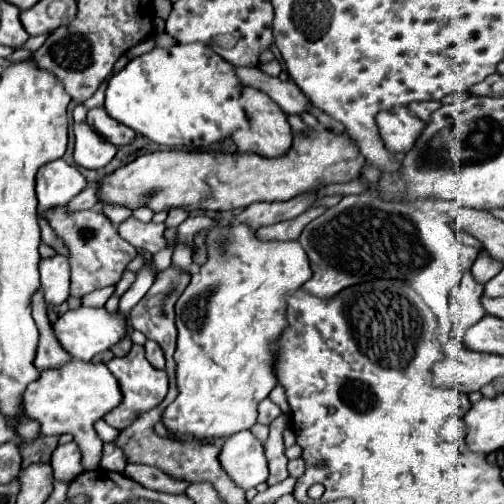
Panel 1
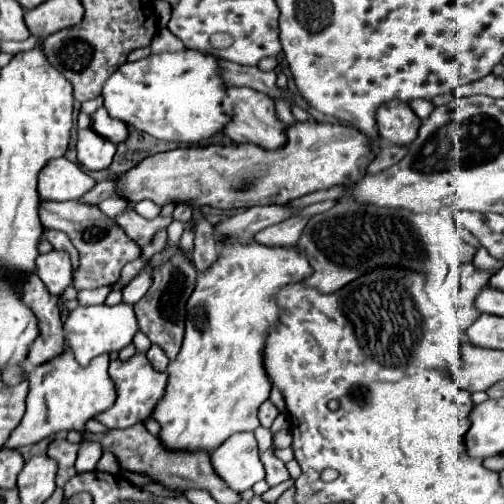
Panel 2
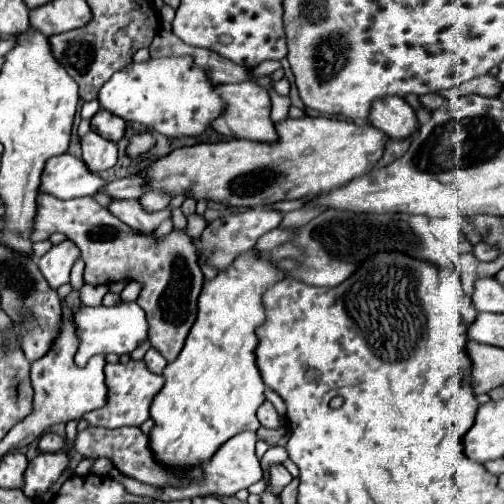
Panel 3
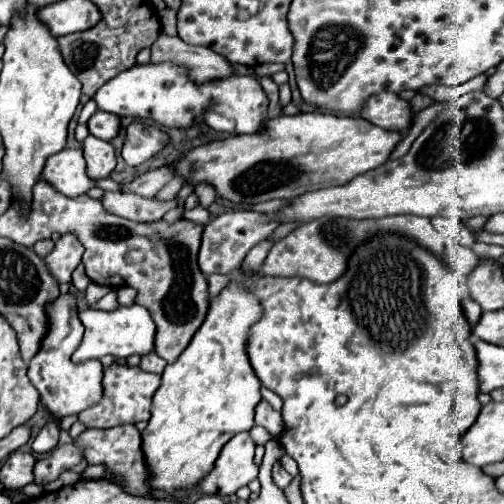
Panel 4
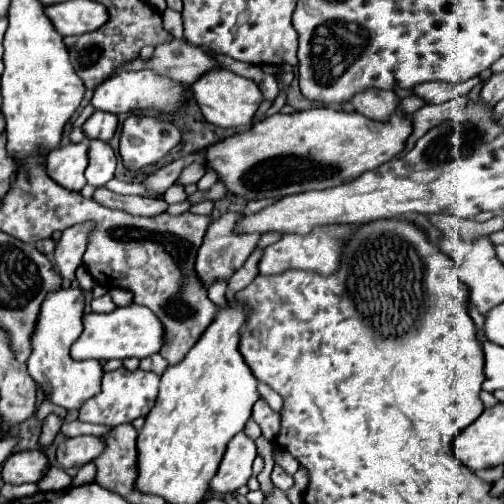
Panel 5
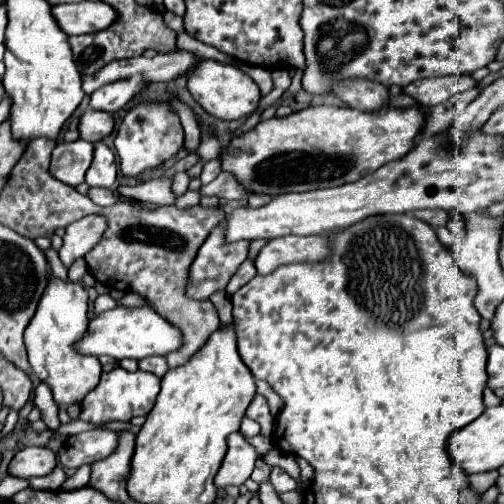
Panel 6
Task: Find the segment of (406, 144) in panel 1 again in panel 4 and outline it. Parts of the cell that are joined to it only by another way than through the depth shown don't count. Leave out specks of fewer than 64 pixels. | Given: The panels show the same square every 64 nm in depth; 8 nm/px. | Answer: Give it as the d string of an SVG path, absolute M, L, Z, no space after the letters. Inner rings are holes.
M392 92L372 96L372 100L364 104L364 112L360 112L360 116L390 132L406 132L412 124L410 104Z

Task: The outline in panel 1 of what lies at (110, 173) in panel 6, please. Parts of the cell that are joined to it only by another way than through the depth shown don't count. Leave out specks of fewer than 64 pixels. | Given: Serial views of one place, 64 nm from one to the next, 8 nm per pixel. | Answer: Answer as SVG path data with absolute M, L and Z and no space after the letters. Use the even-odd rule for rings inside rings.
M74 122L76 150L74 162L82 168L104 168L116 154L116 146L110 144L102 134L98 134L86 122Z

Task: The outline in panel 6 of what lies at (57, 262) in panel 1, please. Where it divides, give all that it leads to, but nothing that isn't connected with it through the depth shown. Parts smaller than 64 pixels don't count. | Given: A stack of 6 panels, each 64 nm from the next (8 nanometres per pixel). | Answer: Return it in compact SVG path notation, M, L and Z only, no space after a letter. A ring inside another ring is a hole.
M84 216L76 224L70 224L64 234L64 244L58 250L58 256L66 268L74 264L74 260L82 258L102 236L106 228L106 220L102 216Z

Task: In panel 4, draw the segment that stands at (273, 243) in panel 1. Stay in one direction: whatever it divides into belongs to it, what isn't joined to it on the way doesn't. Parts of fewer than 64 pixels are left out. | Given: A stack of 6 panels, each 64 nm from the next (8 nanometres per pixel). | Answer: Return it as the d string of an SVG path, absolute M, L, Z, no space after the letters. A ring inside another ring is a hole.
M238 266L230 274L230 282L220 290L218 296L208 296L208 312L202 326L192 336L188 348L180 354L180 358L166 366L162 374L162 386L156 390L152 400L152 416L148 420L146 430L142 432L142 450L148 460L148 470L152 472L152 488L160 488L172 492L176 496L184 496L176 492L178 488L190 490L206 472L212 470L214 460L218 458L222 446L238 432L254 428L254 408L260 404L260 380L250 364L246 354L250 328L262 318L262 306L258 296L252 292L250 282L262 272L254 274Z

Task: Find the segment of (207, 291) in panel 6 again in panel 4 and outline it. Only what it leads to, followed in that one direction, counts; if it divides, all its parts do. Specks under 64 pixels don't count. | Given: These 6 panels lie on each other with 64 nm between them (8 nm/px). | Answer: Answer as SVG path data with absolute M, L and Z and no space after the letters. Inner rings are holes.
M236 210L236 212L220 214L218 218L210 220L210 224L202 232L202 246L200 246L200 254L198 254L200 270L206 276L214 274L214 272L230 274L236 266L242 264L248 250L252 246L256 246L260 240L268 238L276 230L276 226L278 226L278 222L272 216L254 212L254 210Z

